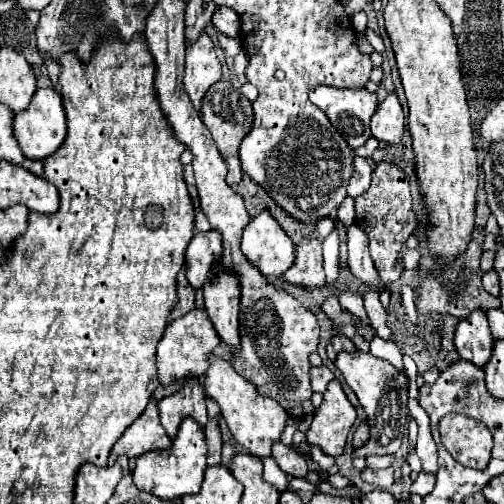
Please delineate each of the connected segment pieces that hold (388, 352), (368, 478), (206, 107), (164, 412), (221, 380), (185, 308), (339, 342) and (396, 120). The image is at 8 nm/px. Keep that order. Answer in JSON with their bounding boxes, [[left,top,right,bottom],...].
[[370,336,404,372],[362,468,394,490],[202,78,254,186],[158,380,206,440],[204,356,288,458],[168,268,194,324],[326,336,356,362],[370,92,406,146]]

